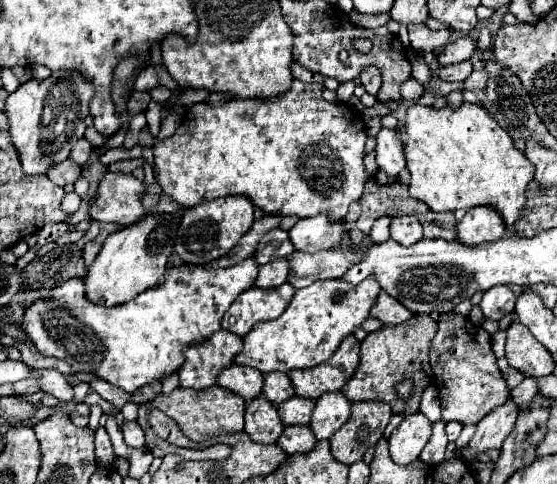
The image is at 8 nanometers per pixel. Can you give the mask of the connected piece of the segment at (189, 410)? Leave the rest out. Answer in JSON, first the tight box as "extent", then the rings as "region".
{"extent":[137,387,245,455],"region":[[[177,387],[175,391],[171,391],[169,395],[161,393],[157,395],[153,401],[139,405],[139,417],[137,423],[141,425],[141,429],[145,431],[145,447],[157,455],[157,447],[155,447],[155,433],[149,429],[147,425],[147,411],[157,407],[159,411],[163,411],[165,415],[169,415],[183,431],[185,437],[189,437],[191,441],[205,441],[211,437],[217,437],[221,433],[233,433],[233,431],[243,431],[243,413],[245,413],[245,399],[239,397],[237,393],[223,389],[223,387],[211,387],[205,391],[189,391],[185,387]]]}

